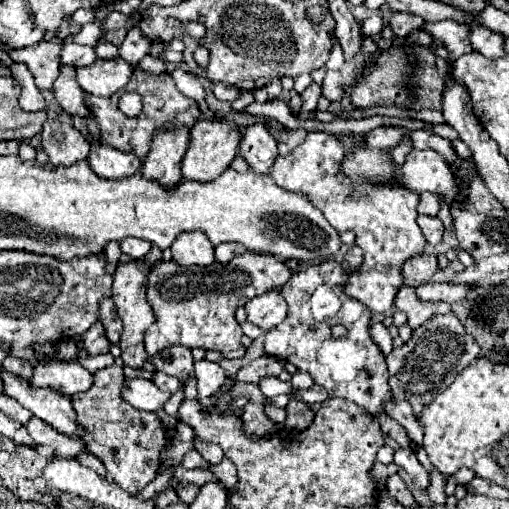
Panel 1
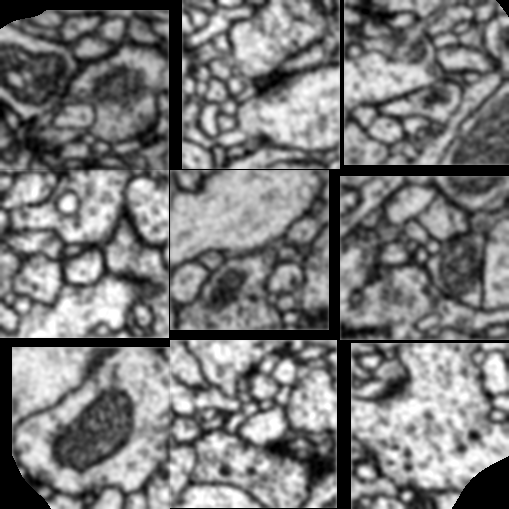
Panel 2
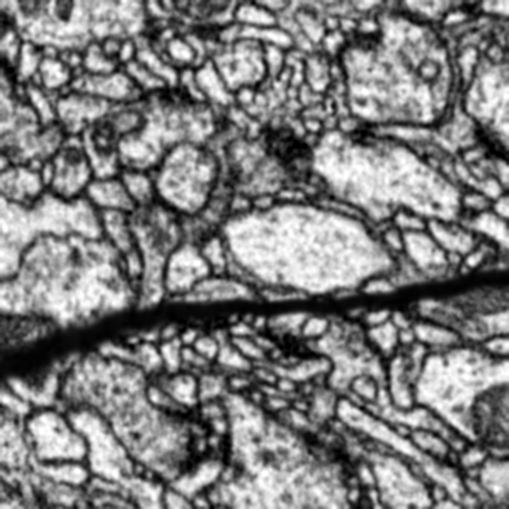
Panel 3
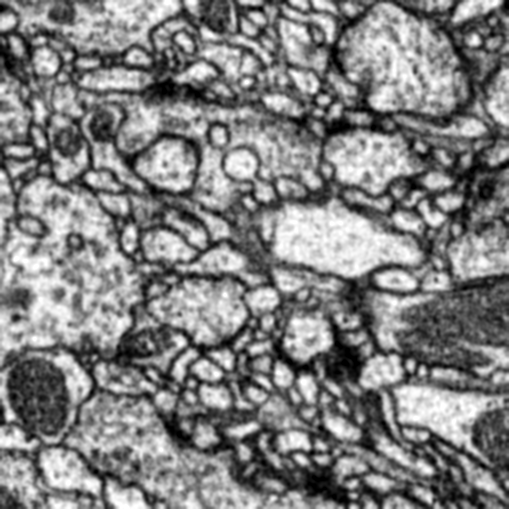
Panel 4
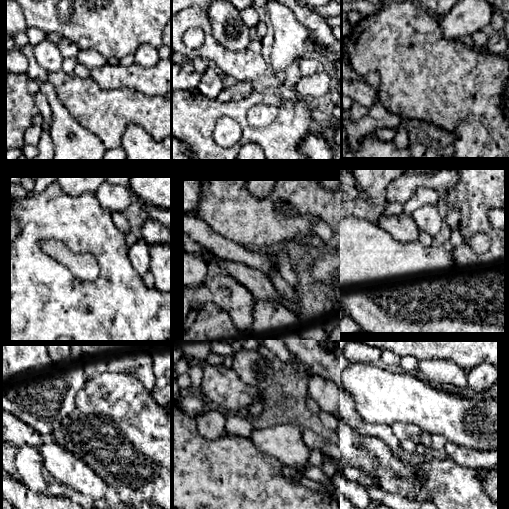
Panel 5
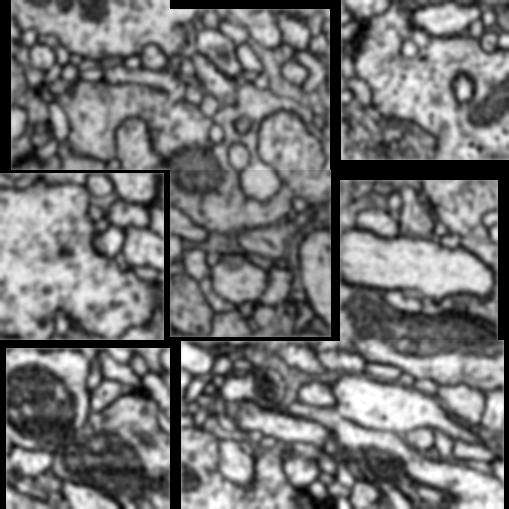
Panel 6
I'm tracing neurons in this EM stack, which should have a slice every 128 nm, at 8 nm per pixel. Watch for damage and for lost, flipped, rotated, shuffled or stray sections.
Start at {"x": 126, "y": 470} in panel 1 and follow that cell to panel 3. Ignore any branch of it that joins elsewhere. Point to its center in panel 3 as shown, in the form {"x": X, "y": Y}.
{"x": 119, "y": 391}

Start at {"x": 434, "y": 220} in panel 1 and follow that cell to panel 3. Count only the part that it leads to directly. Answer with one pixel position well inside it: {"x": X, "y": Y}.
{"x": 426, "y": 255}

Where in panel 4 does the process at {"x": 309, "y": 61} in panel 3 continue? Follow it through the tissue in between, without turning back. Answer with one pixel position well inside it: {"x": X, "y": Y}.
{"x": 296, "y": 42}

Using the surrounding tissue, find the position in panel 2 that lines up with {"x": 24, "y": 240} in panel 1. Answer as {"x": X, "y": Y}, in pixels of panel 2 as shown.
{"x": 70, "y": 383}

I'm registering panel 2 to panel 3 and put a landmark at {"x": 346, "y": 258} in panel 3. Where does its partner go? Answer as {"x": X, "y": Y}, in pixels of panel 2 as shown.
{"x": 307, "y": 183}

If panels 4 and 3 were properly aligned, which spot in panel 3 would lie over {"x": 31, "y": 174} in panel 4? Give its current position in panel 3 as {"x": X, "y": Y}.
{"x": 34, "y": 188}

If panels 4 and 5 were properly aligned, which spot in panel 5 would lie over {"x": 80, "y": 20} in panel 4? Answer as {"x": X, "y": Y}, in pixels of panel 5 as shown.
{"x": 88, "y": 14}

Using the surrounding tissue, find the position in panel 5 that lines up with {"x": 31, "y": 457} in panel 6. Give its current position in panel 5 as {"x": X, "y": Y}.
{"x": 21, "y": 433}

